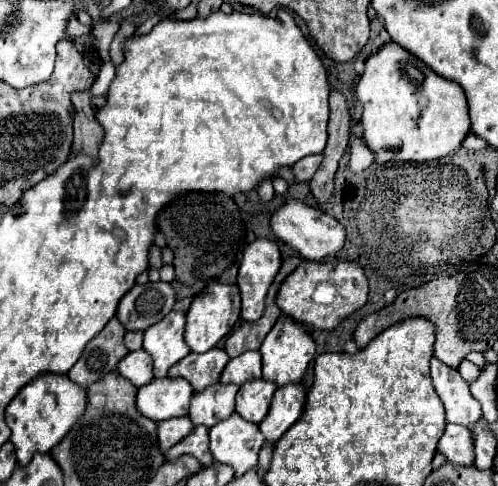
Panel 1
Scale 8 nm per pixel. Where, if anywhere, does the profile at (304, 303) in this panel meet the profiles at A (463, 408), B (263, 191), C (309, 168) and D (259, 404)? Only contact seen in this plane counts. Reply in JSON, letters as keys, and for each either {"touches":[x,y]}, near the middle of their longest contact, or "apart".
{"A":"apart","B":"apart","C":"apart","D":"apart"}

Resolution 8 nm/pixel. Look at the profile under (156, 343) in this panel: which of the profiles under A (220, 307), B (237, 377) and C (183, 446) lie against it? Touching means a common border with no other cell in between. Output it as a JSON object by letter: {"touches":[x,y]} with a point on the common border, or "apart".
{"A":{"touches":[184,334]},"B":"apart","C":"apart"}

